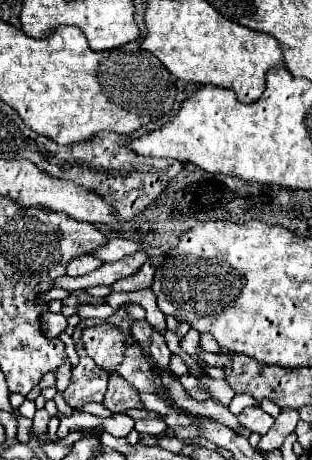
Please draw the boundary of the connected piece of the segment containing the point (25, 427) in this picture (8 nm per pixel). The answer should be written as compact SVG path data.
M16 413L16 417L18 417L18 441L20 441L20 443L26 443L26 441L30 439L32 421L26 419L26 417L22 417L22 415L18 415L18 413Z

